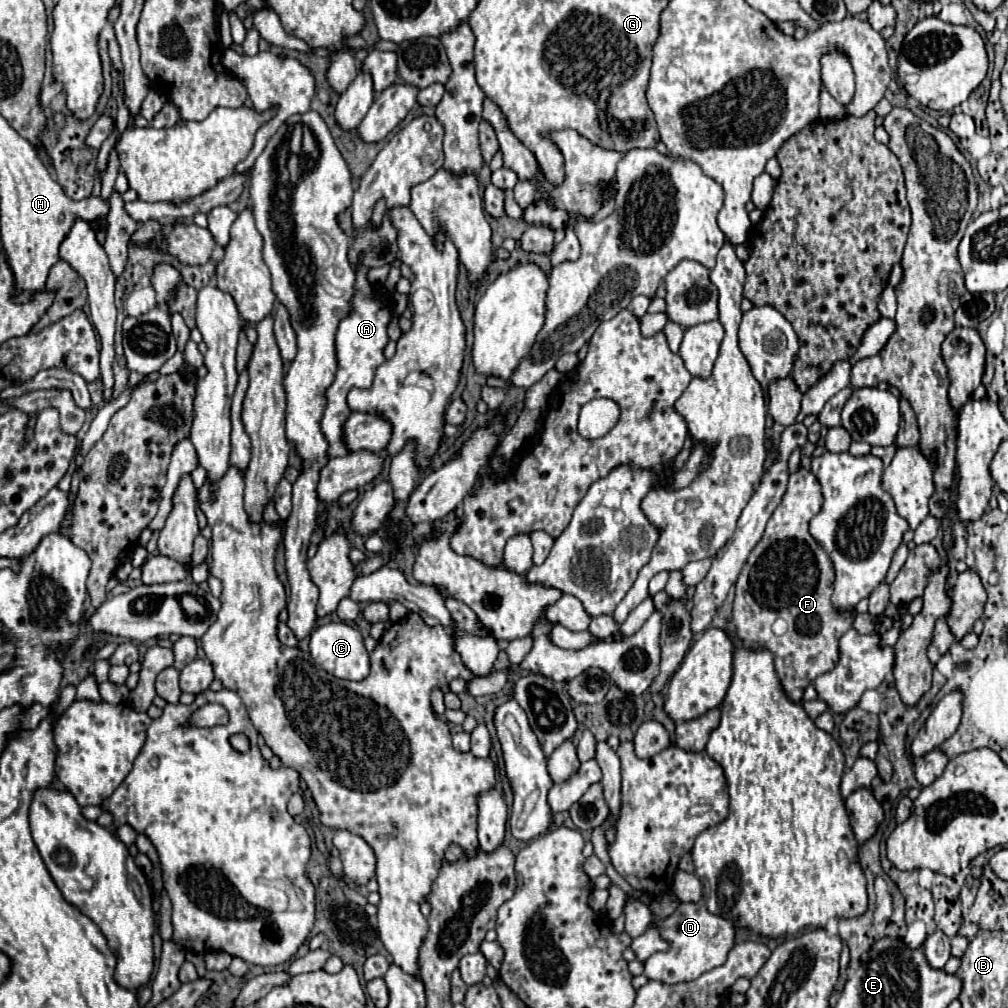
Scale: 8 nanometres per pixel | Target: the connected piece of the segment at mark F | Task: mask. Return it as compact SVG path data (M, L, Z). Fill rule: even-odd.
M799 468L795 474L789 476L787 492L781 500L781 504L771 514L765 534L761 542L751 550L737 582L735 582L735 600L733 600L733 626L735 636L741 640L745 648L763 648L773 654L775 670L781 682L781 688L785 690L787 698L791 702L801 702L805 688L821 674L829 672L839 656L839 638L851 628L853 612L839 614L831 606L831 560L823 550L819 550L819 544L809 534L809 522L819 512L823 504L821 486L819 480L805 468ZM777 618L783 618L787 622L787 632L783 636L775 636L771 626Z

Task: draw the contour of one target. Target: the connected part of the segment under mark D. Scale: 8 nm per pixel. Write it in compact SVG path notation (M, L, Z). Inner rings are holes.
M701 902L679 904L675 912L661 922L661 934L671 942L667 952L657 952L645 962L645 976L649 980L659 980L665 984L689 982L699 978L703 972L721 966L735 944L735 922L709 914Z

